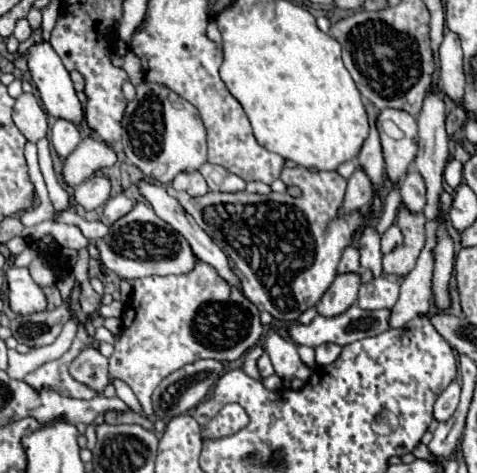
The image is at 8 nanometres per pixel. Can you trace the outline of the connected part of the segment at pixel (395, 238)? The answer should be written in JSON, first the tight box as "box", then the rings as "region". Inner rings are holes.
{"box":[381,225,403,253],"region":[[[391,225],[383,235],[381,235],[381,253],[389,253],[393,247],[403,243],[403,235],[397,225]]]}

